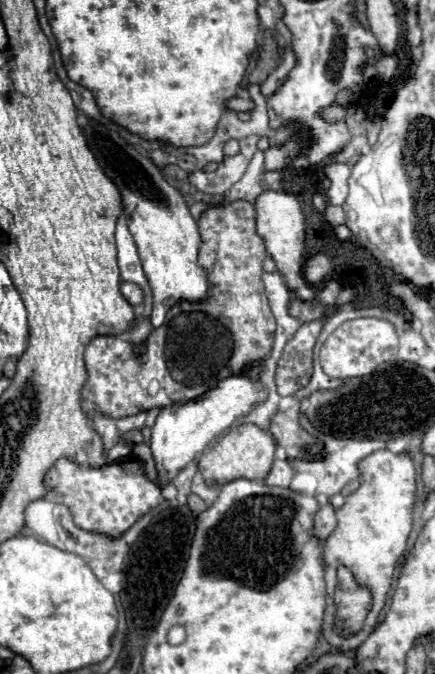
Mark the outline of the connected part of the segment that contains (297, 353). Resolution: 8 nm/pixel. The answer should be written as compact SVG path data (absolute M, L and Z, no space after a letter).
M324 315L322 319L304 323L298 333L286 343L284 355L278 361L276 369L276 385L278 395L294 395L298 389L302 389L310 377L312 377L312 353L316 339L322 331L322 323L330 315Z

